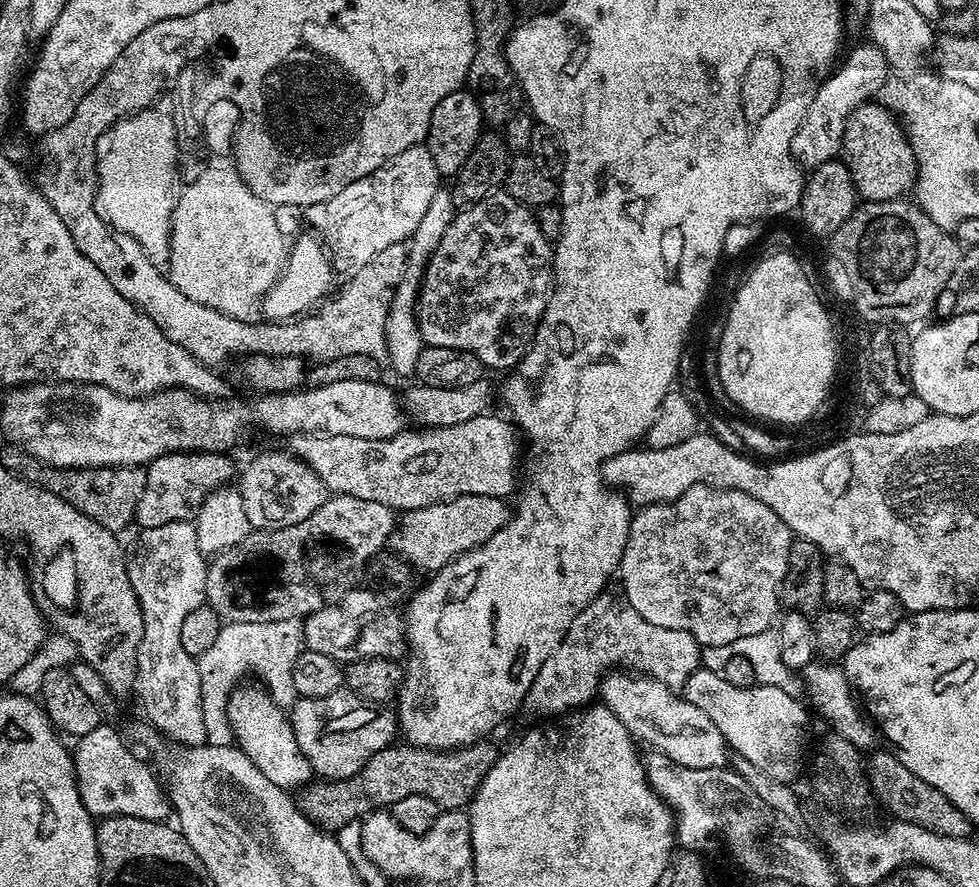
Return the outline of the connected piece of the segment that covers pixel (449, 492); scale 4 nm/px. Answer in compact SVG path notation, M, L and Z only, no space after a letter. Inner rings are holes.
M492 415L475 416L470 422L445 428L405 430L385 440L301 434L291 437L290 451L311 466L329 493L382 502L382 506L401 513L466 494L508 498L518 488L518 432L507 419Z

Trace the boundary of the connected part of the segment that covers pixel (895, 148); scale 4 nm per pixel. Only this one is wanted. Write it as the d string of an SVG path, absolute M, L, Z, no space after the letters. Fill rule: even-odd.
M873 103L871 105L872 112L864 112L868 110L857 110L853 112L852 116L848 120L848 125L844 128L844 143L842 145L842 159L844 162L845 167L848 168L849 175L852 176L853 186L856 188L857 197L861 201L884 201L884 200L899 200L905 194L904 191L907 190L908 187L910 189L917 183L916 181L916 159L914 158L914 152L911 149L910 142L907 140L905 136L905 129L902 127L901 121L899 119L892 117L890 113L887 112L886 109L883 108L882 105Z

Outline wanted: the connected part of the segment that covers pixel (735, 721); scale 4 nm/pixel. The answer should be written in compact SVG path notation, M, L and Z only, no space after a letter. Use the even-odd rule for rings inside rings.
M707 666L696 669L682 689L684 699L698 710L710 714L710 722L718 726L724 743L735 753L748 758L763 773L780 783L793 783L800 768L800 755L804 752L804 739L808 736L809 709L799 704L797 697L772 685L755 683L751 688L730 686L719 671L711 672Z

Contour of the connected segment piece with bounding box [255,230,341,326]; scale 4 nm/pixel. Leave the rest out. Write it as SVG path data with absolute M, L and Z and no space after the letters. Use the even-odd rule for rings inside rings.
M309 230L294 238L292 236L284 268L278 274L273 287L261 297L255 308L270 324L288 326L299 323L300 319L306 318L313 311L312 296L314 300L319 297L320 292L334 290L334 285L341 279L339 270L332 268L333 260L332 253L315 231Z

